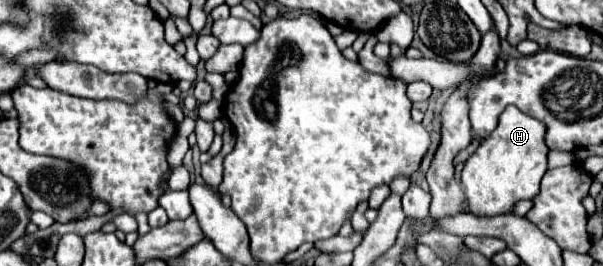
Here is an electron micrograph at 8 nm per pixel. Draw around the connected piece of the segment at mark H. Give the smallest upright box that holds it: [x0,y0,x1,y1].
[462,105,548,215]

